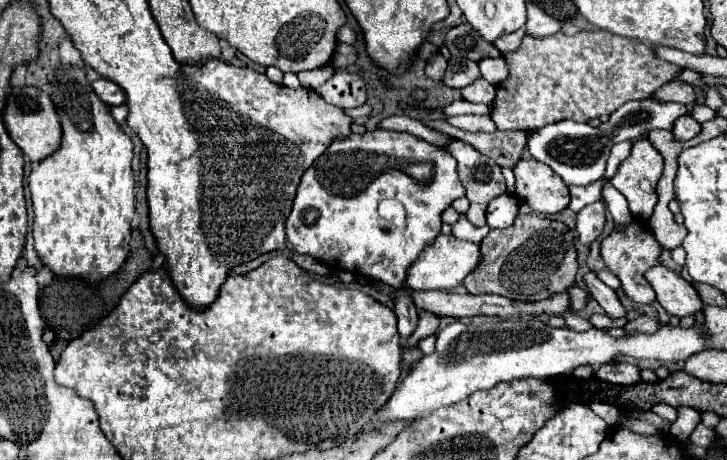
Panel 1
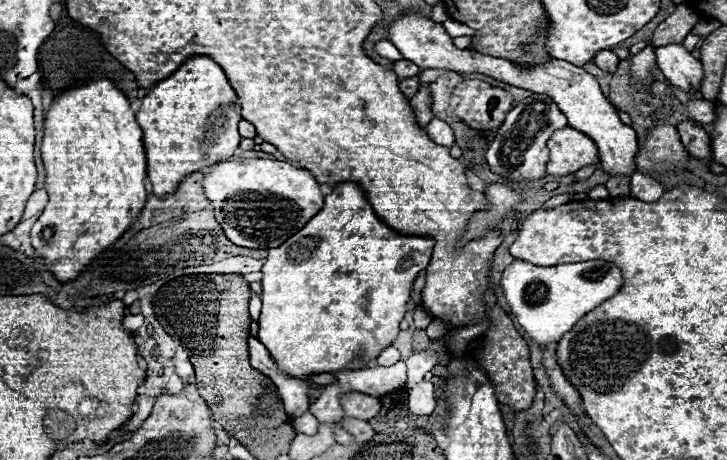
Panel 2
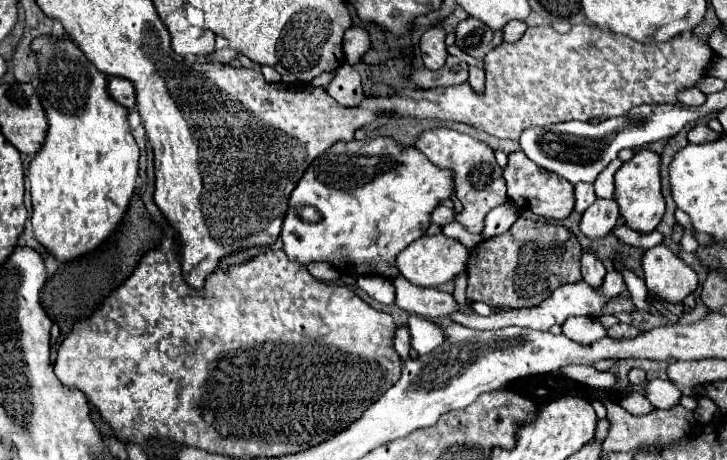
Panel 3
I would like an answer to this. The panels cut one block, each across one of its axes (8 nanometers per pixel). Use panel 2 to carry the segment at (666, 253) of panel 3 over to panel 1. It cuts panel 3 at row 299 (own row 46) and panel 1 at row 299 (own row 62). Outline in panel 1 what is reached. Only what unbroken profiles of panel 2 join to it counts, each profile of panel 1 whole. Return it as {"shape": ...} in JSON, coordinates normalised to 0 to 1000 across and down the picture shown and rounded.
{"shape":[[[905,574],[889,596],[889,604],[894,609],[905,657],[919,683],[941,691],[941,687],[955,687],[968,674],[968,657],[963,652],[952,617],[941,609],[933,591],[919,587],[911,574]]]}

